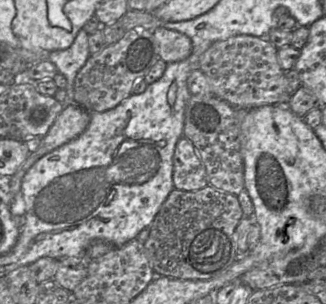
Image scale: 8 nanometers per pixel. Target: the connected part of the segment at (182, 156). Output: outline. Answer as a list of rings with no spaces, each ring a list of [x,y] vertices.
[[[182,136],[173,155],[173,186],[177,190],[197,191],[208,185],[205,167],[192,142]]]

